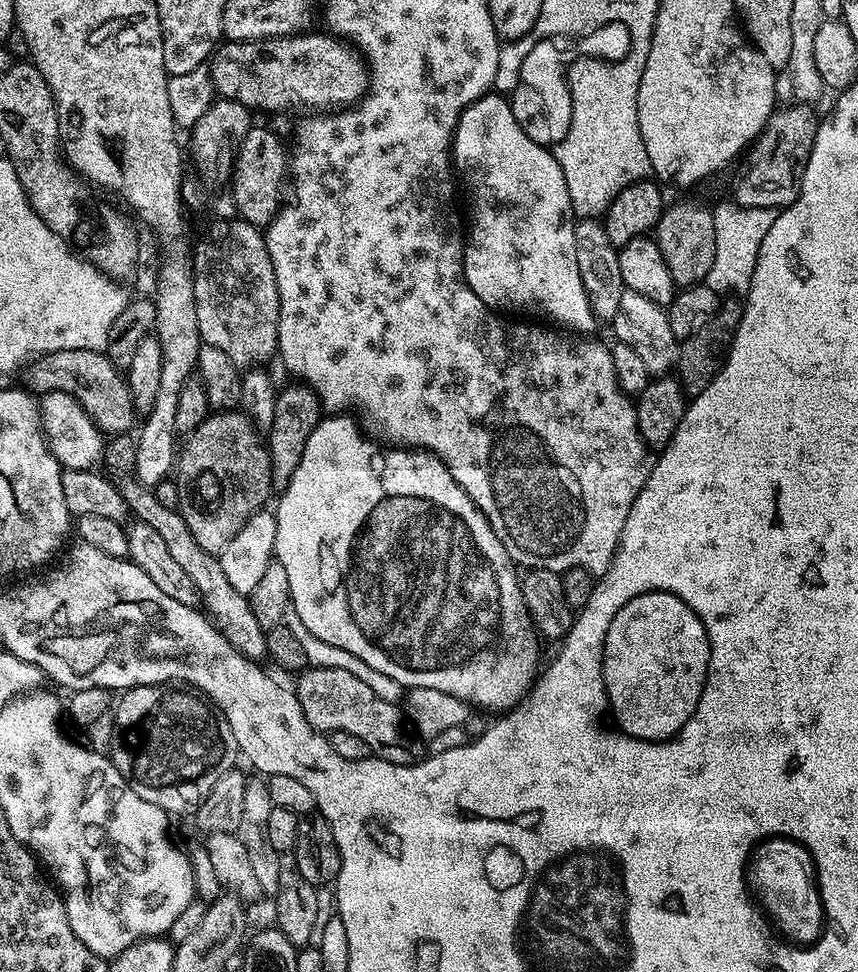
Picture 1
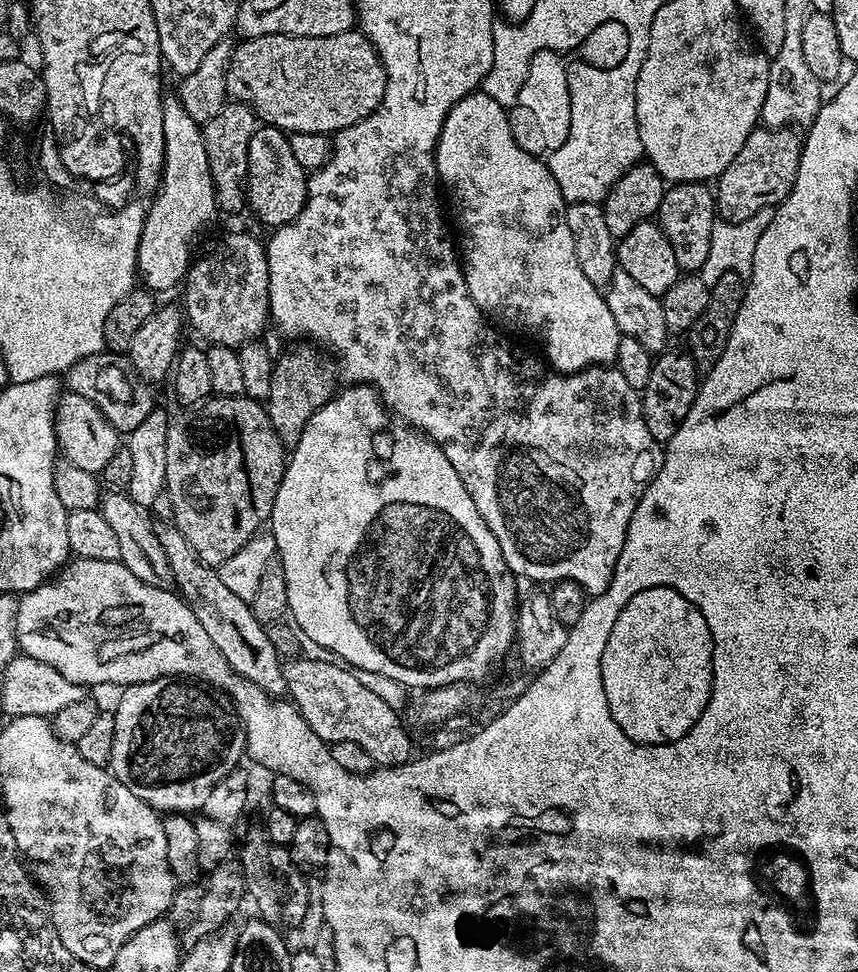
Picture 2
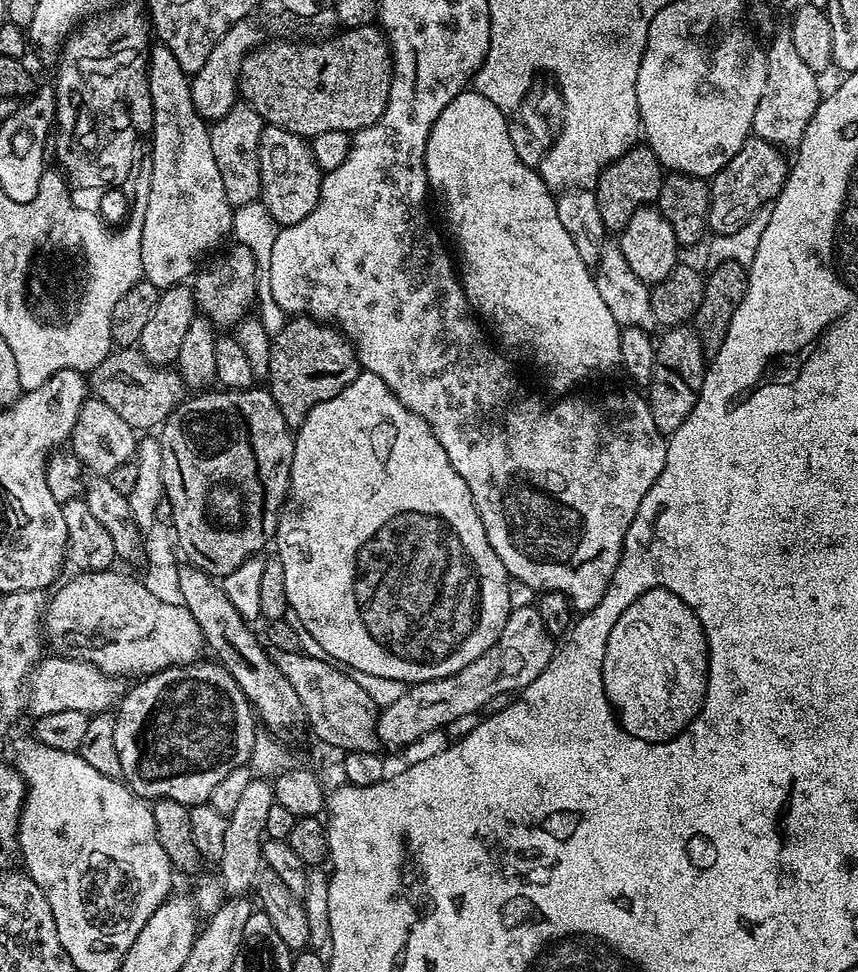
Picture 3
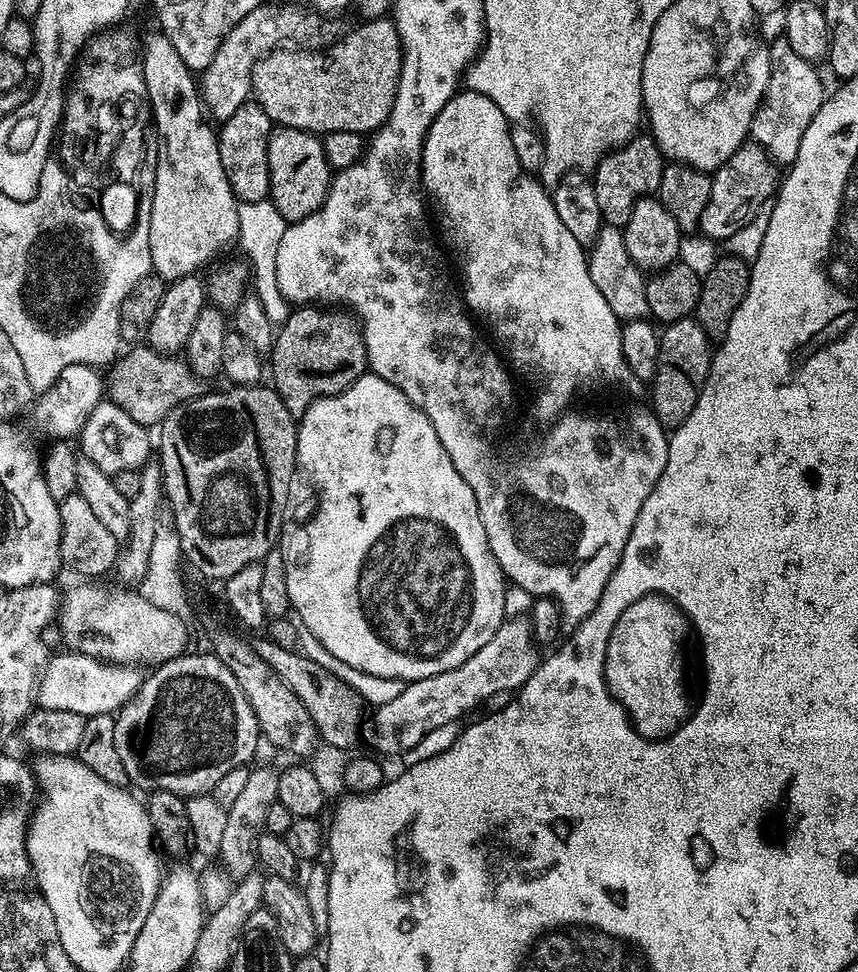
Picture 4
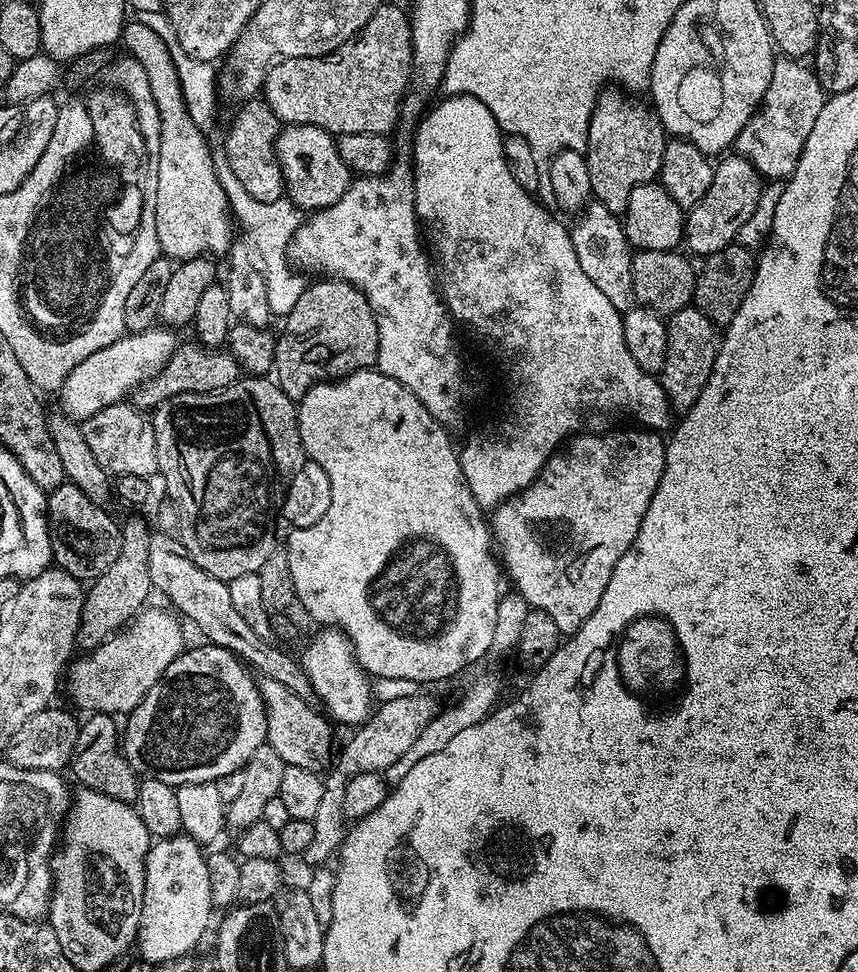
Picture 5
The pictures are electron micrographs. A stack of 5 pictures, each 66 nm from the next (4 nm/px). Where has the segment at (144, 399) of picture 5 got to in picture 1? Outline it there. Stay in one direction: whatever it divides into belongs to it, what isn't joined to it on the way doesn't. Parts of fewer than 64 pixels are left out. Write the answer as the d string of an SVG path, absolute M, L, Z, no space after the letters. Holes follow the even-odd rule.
M64 350L33 361L27 367L27 387L33 393L65 392L70 394L90 414L92 421L105 434L128 434L138 420L136 406L128 389L125 373L110 362L104 352L94 350Z

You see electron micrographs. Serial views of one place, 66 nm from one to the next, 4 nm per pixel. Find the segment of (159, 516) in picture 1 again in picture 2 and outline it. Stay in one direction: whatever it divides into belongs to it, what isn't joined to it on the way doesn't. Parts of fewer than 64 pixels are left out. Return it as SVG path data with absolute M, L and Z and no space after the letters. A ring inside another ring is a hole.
M168 522L159 529L162 550L166 550L166 562L170 562L170 570L175 587L189 610L202 622L202 630L210 634L210 642L222 650L222 656L230 662L232 669L239 676L254 682L254 686L262 686L273 698L280 698L287 693L286 678L282 667L282 658L270 646L268 629L254 618L251 603L228 589L219 571L213 565L203 564L194 554L190 542L182 538L175 523Z

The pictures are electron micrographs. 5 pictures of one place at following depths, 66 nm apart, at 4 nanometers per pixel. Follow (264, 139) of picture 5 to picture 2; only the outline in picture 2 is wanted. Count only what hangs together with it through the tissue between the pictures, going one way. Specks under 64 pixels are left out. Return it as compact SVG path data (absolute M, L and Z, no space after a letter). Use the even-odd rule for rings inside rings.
M225 102L222 110L210 118L208 124L203 125L206 156L209 158L209 170L213 178L213 188L216 191L216 207L221 213L240 212L246 208L246 185L248 182L248 147L250 138L258 127L256 115L250 111L247 104Z

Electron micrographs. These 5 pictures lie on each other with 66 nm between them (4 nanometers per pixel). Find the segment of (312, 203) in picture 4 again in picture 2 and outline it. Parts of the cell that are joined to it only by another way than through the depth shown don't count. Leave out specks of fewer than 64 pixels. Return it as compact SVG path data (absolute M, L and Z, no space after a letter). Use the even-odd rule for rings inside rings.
M257 127L248 147L246 204L249 209L256 211L262 223L269 224L269 229L275 230L294 222L294 218L298 218L306 206L308 177L309 173L298 166L298 158L294 158L285 133L279 128Z

